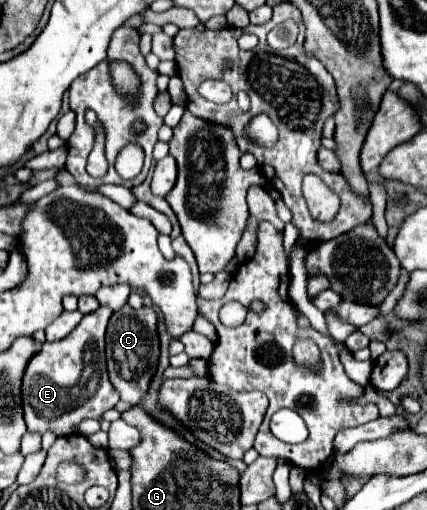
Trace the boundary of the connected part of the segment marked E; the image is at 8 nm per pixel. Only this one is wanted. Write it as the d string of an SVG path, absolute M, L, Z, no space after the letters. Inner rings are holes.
M99 306L95 312L85 314L81 324L75 326L75 330L57 342L43 342L43 348L39 354L35 354L25 370L23 376L23 412L25 412L25 422L29 432L45 434L53 432L57 438L73 434L73 428L85 420L85 418L95 418L101 422L101 430L109 430L109 422L103 420L103 414L111 410L119 402L119 392L113 388L107 376L107 366L105 366L105 328L111 318L111 308Z

